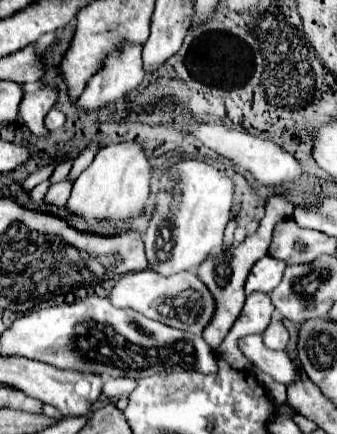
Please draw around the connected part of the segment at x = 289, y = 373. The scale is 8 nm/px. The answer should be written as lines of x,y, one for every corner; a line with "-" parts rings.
261,335
255,337
243,337
239,341
241,351
245,353
245,357
261,371
269,373
275,381
283,383
283,385
291,385
295,381
299,381
301,377
301,369
297,365
295,359
291,359
291,355
287,351
271,351
263,345

